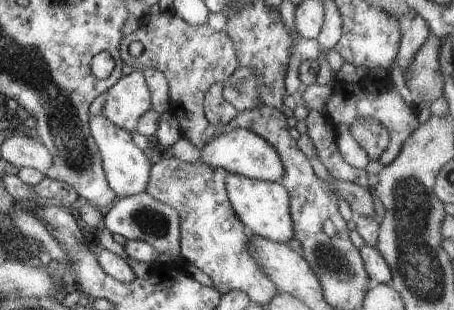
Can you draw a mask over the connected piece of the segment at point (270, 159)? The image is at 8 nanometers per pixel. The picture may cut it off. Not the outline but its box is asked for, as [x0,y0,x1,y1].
[201,128,285,183]

